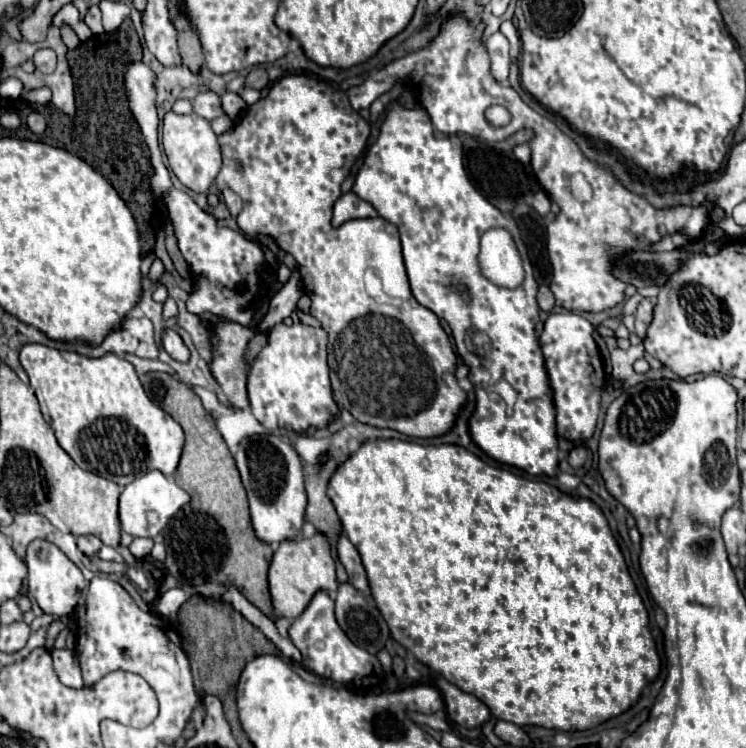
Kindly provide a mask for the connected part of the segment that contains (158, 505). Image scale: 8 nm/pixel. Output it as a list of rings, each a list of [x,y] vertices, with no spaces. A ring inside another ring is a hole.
[[[157,470],[147,472],[141,478],[135,478],[131,484],[127,484],[119,496],[119,520],[121,520],[121,528],[135,536],[147,536],[147,538],[155,538],[171,520],[171,516],[189,502],[189,494],[177,486],[177,482]]]

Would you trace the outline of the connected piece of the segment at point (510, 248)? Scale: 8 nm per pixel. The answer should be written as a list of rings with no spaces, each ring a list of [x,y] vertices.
[[[493,228],[481,236],[479,266],[485,278],[497,286],[517,288],[523,280],[523,264],[507,230]]]

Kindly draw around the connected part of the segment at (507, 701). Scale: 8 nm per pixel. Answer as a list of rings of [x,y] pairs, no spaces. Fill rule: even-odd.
[[[367,440],[361,444],[361,448],[357,452],[353,452],[343,464],[339,464],[333,472],[333,476],[329,478],[329,488],[327,488],[327,496],[331,498],[335,510],[337,510],[337,516],[341,520],[341,526],[343,526],[343,532],[347,534],[347,538],[351,540],[351,544],[357,548],[361,560],[363,560],[363,566],[365,566],[365,572],[367,572],[367,580],[369,580],[369,588],[371,588],[371,596],[381,612],[381,616],[385,616],[385,622],[389,624],[389,630],[391,630],[391,636],[393,640],[397,640],[405,650],[409,650],[419,662],[423,662],[425,666],[429,666],[433,672],[441,674],[445,680],[449,680],[451,684],[455,684],[457,688],[461,688],[463,692],[469,692],[473,696],[477,696],[483,704],[489,706],[491,714],[495,718],[501,718],[501,720],[507,720],[507,722],[513,722],[517,726],[543,726],[543,728],[555,728],[555,730],[563,730],[563,732],[569,732],[569,730],[587,730],[587,728],[593,728],[621,712],[625,712],[627,708],[631,708],[637,700],[639,700],[639,694],[641,690],[653,682],[661,670],[661,660],[659,660],[659,654],[657,654],[657,648],[655,648],[655,642],[653,642],[653,636],[649,632],[649,616],[647,616],[647,610],[643,606],[643,600],[641,596],[637,594],[637,588],[629,576],[629,570],[627,570],[627,564],[623,560],[623,554],[617,546],[617,540],[613,538],[611,534],[611,528],[607,524],[607,518],[603,516],[603,512],[599,510],[597,504],[593,504],[591,500],[575,500],[573,496],[545,484],[545,482],[537,482],[537,480],[527,480],[519,474],[513,474],[509,470],[503,470],[503,468],[495,468],[495,466],[489,466],[487,462],[483,462],[481,458],[477,458],[475,454],[471,454],[469,450],[465,450],[463,446],[456,446],[455,444],[440,444],[440,445],[426,445],[419,444],[418,442],[411,440]]]

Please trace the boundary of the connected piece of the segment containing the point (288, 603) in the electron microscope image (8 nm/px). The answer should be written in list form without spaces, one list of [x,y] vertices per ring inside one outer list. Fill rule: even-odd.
[[[315,534],[313,538],[301,540],[285,540],[279,544],[277,552],[273,554],[271,568],[269,568],[269,590],[273,598],[275,612],[285,618],[297,618],[309,606],[315,592],[335,592],[337,578],[335,578],[335,560],[331,558],[329,544],[325,536]]]

